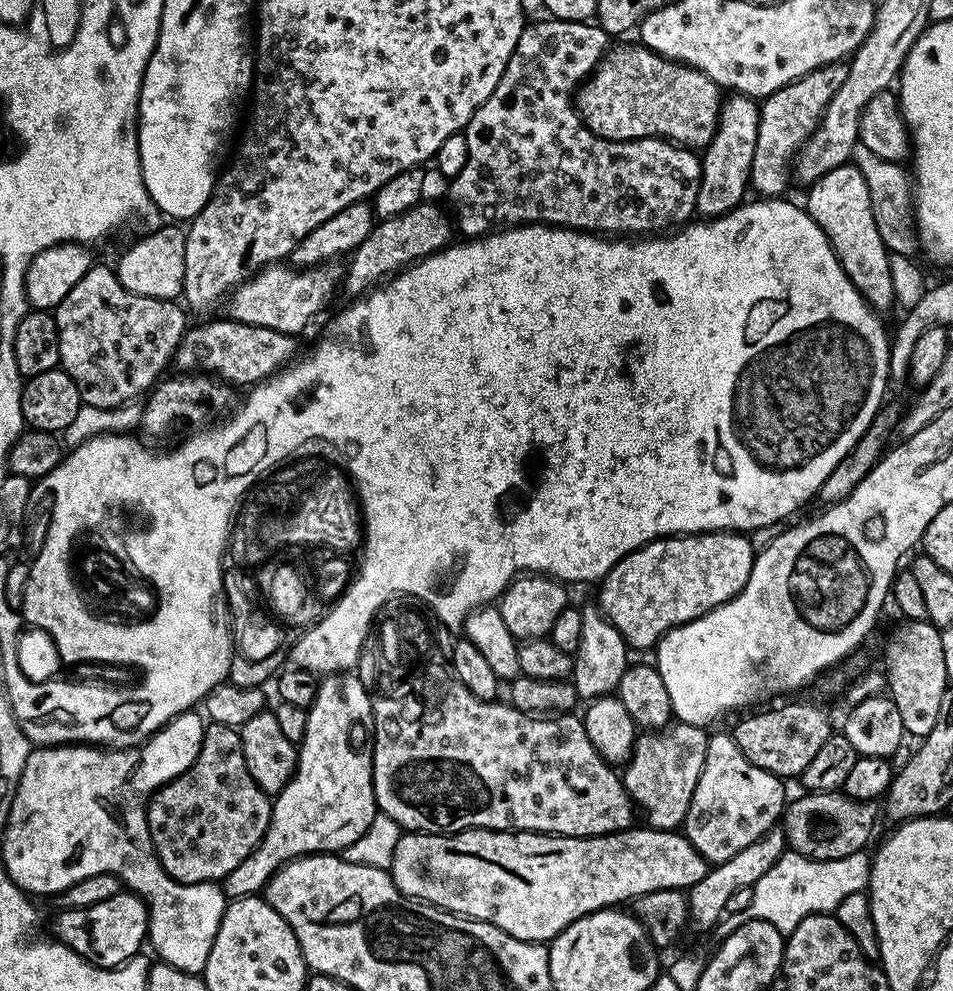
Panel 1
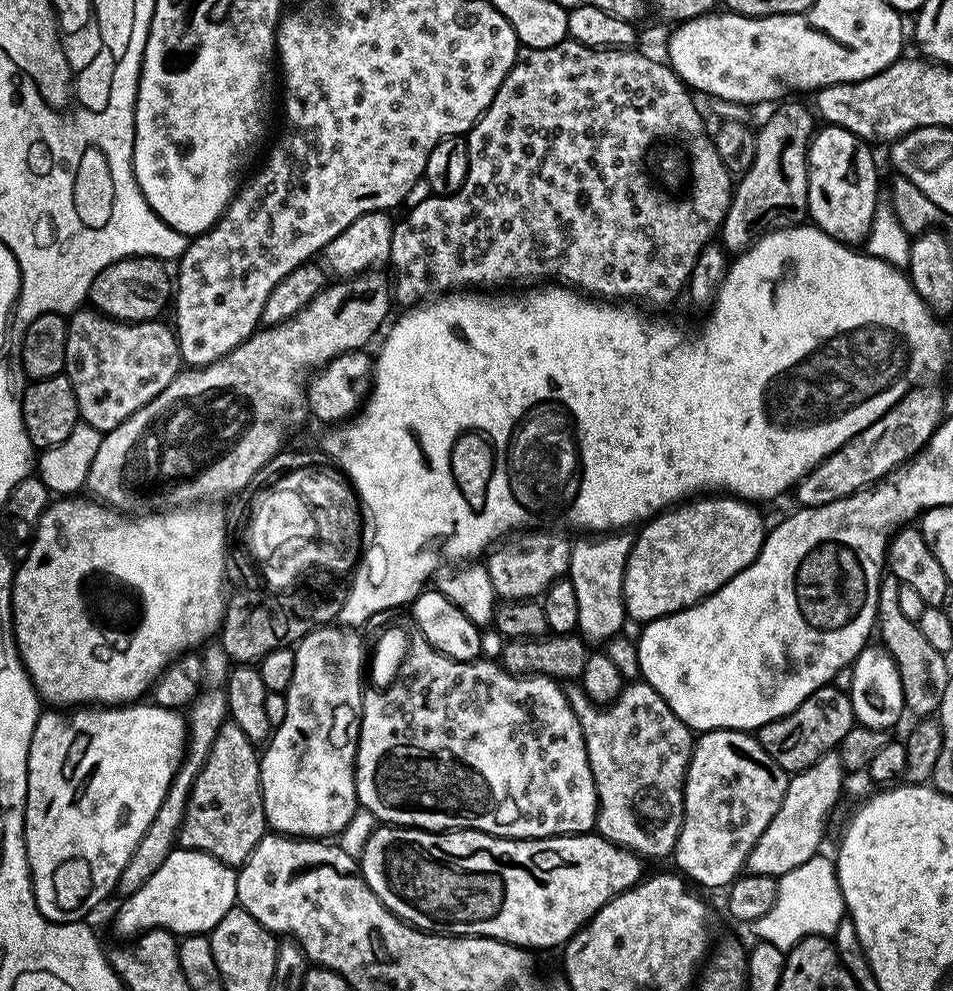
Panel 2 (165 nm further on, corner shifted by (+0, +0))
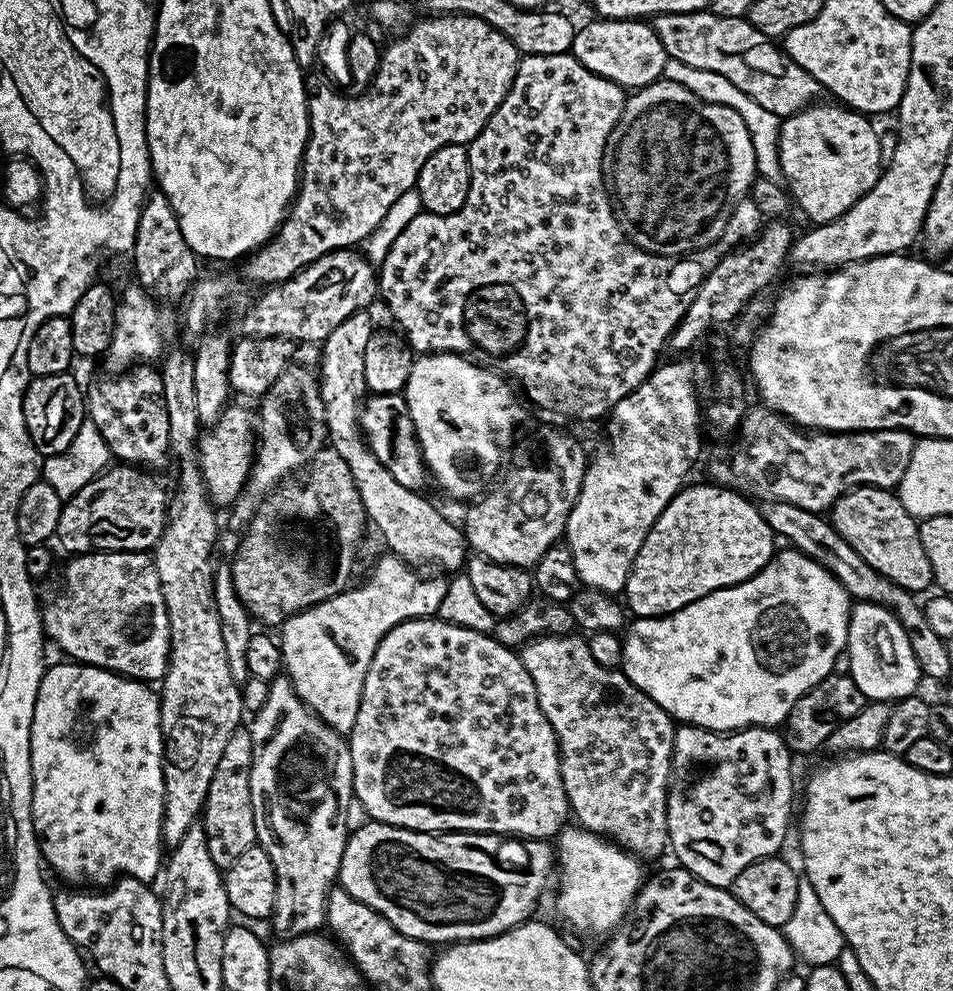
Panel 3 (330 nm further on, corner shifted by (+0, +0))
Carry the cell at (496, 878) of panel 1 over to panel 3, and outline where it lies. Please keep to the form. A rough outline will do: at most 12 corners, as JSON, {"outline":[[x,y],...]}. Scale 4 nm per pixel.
{"outline":[[351,833],[339,887],[429,946],[533,915],[554,848],[501,837]]}

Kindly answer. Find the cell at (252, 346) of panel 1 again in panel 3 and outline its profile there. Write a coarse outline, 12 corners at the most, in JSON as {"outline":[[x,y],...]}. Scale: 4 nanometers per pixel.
{"outline":[[372,394],[360,430],[394,482],[420,492],[430,473],[408,404]]}

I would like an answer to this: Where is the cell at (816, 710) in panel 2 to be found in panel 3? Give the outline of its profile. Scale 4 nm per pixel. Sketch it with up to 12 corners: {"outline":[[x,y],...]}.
{"outline":[[850,674],[822,678],[790,710],[782,735],[816,752],[865,706]]}

